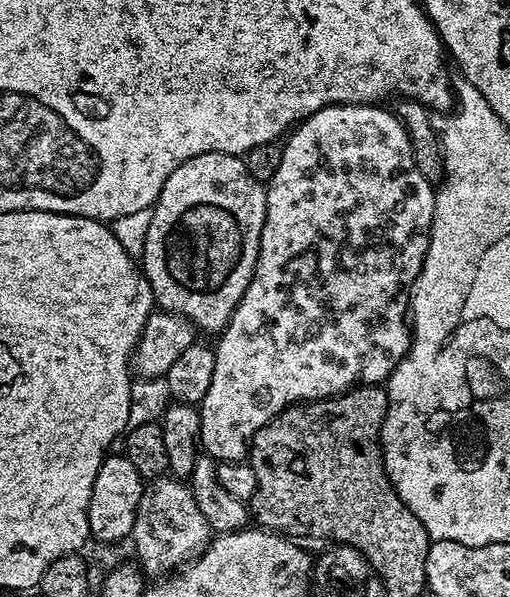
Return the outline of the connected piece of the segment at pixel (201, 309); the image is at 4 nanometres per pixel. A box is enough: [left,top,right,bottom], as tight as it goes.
[141,152,266,332]

